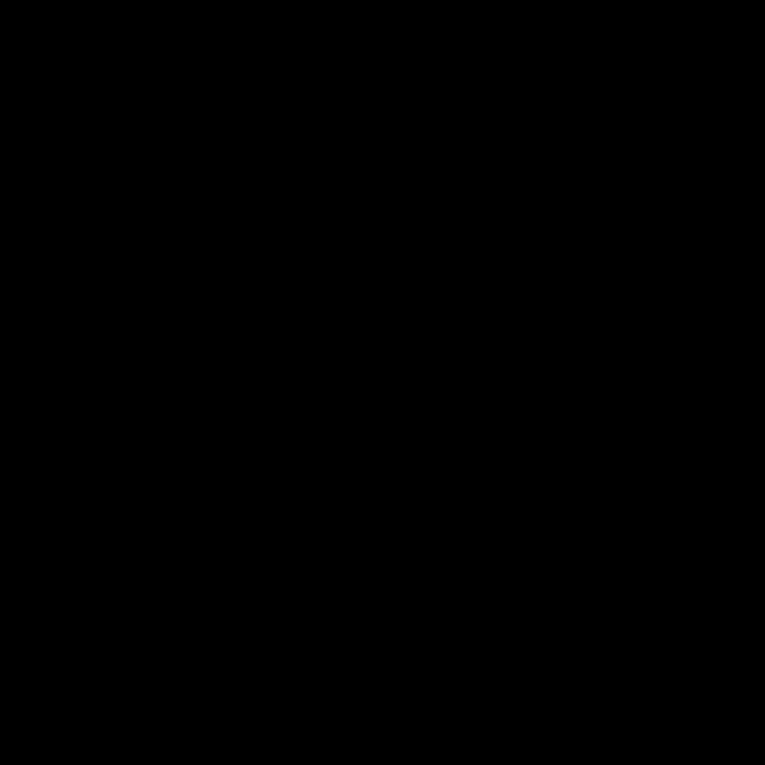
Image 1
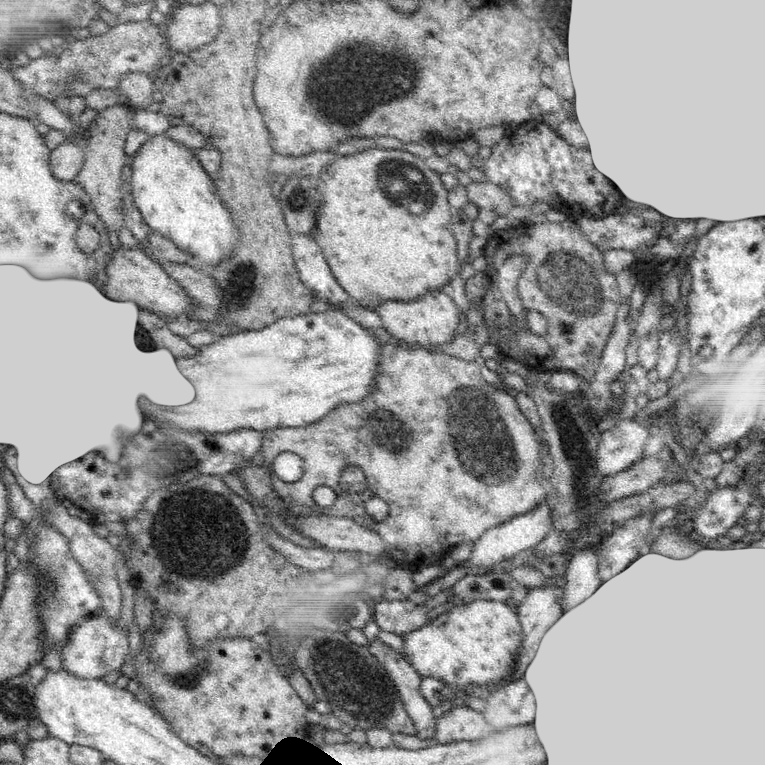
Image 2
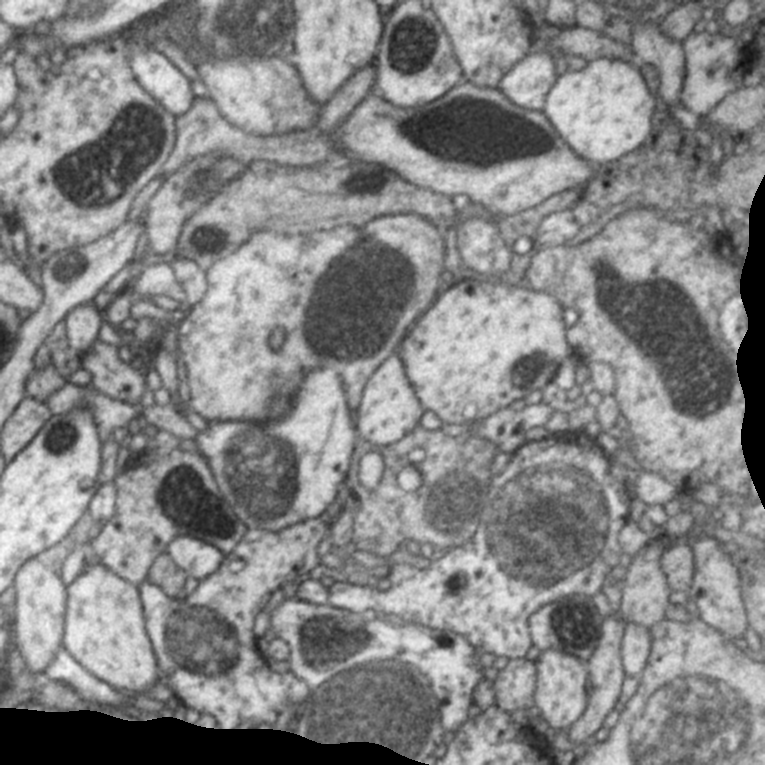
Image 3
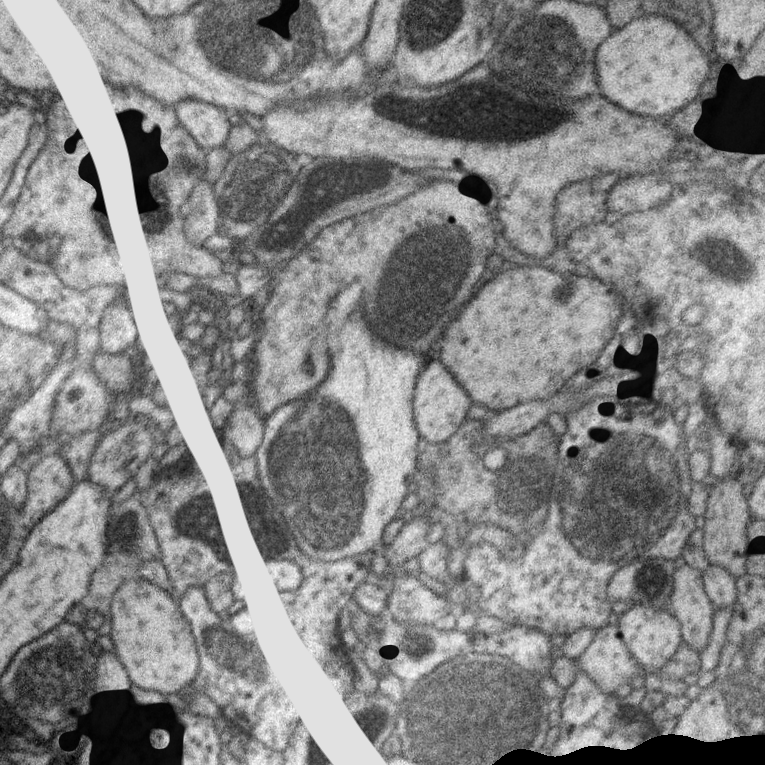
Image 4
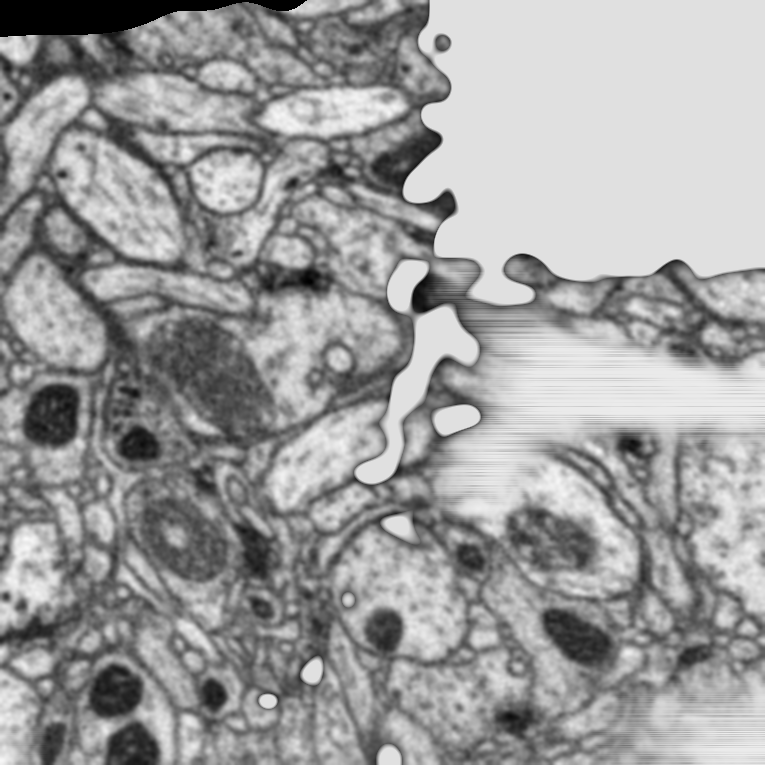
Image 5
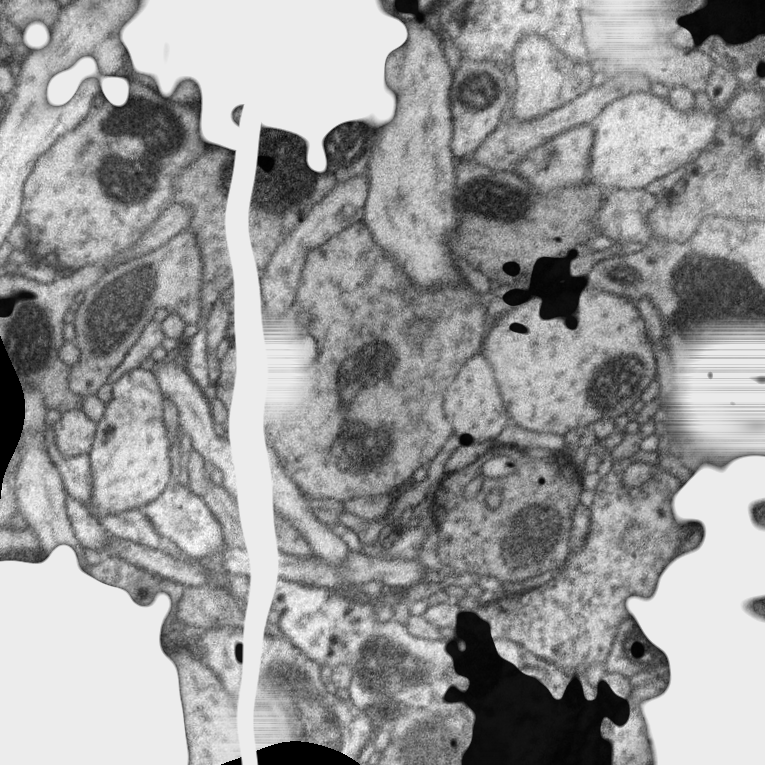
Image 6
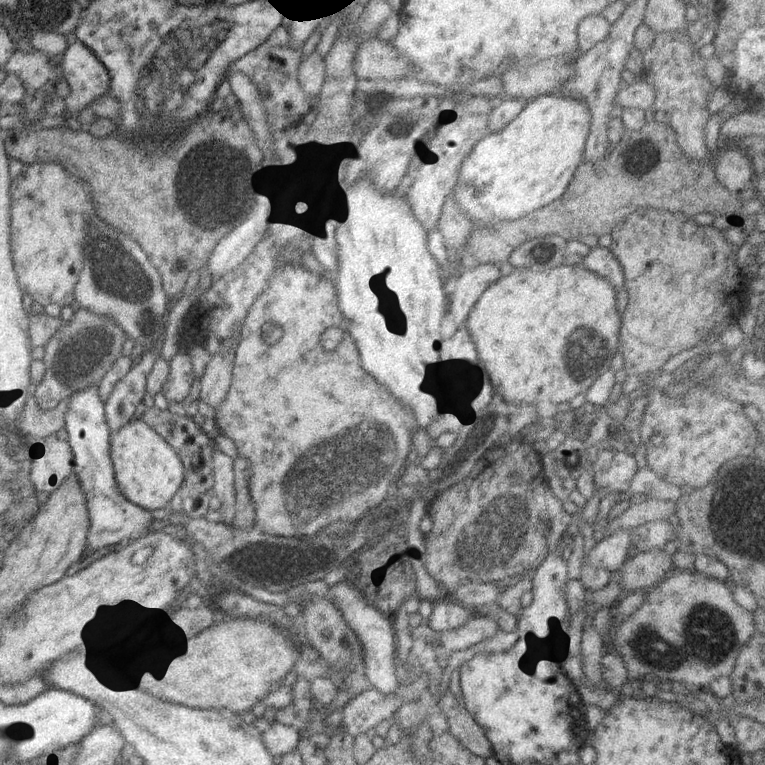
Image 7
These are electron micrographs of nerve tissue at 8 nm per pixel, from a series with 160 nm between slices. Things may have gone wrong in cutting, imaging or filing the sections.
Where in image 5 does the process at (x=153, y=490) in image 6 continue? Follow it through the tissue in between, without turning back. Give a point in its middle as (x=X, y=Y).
(x=224, y=182)

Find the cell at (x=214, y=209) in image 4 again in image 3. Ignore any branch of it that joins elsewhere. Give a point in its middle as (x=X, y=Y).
(x=71, y=277)

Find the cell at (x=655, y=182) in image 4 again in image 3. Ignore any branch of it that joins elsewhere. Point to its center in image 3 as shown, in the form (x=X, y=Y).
(x=553, y=232)

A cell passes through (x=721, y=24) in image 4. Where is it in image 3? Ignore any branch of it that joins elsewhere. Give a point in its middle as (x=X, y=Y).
(x=716, y=65)

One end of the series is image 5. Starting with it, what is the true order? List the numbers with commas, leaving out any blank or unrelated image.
5, 7, 2, 6, 3, 4

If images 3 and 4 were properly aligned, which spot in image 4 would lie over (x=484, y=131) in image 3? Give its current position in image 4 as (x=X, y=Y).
(x=513, y=105)

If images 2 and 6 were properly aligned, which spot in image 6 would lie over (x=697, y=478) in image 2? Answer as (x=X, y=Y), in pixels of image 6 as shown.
(x=322, y=666)

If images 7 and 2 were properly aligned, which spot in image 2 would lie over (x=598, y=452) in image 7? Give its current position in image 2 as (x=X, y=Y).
(x=504, y=168)

